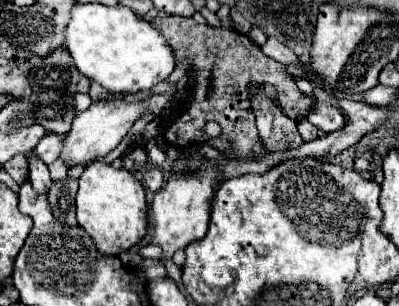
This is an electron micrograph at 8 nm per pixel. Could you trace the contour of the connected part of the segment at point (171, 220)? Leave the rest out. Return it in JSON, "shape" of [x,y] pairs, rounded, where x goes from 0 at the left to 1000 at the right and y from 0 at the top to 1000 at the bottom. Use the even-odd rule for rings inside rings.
{"shape":[[[499,562],[499,575],[459,575],[444,569],[434,575],[414,614],[404,614],[378,673],[378,745],[383,745],[383,778],[378,797],[404,810],[404,863],[419,863],[434,830],[479,791],[504,784],[519,765],[524,739],[524,680],[529,680],[529,641],[539,614],[549,608],[544,588],[529,588],[539,562]]]}

